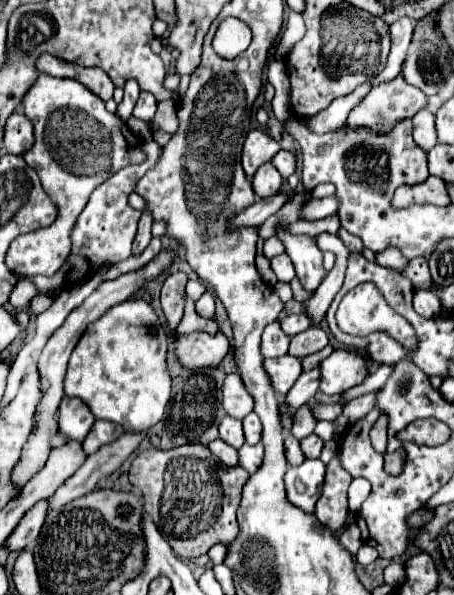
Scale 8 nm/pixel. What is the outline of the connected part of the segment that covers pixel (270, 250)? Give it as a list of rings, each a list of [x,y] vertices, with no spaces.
[[[272,236],[264,241],[263,253],[268,259],[273,258],[274,255],[278,255],[278,253],[282,253],[282,251],[284,251],[284,245],[276,236]]]

